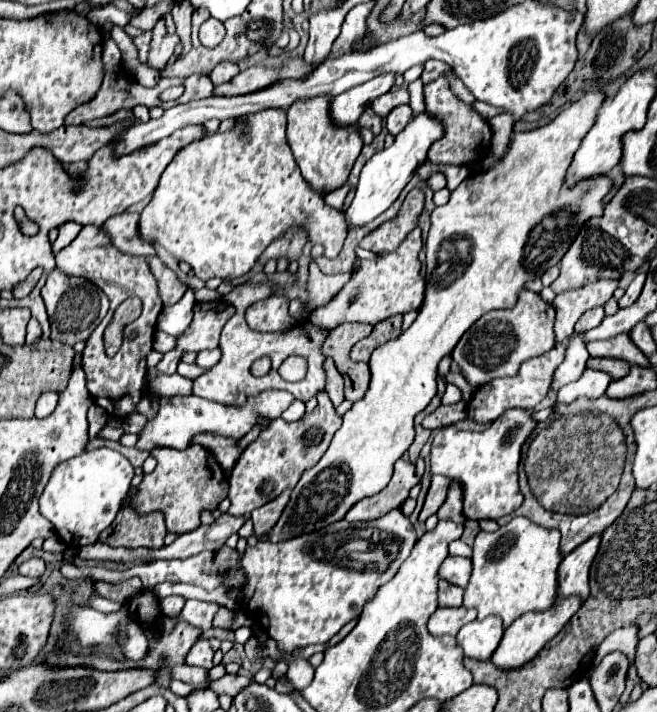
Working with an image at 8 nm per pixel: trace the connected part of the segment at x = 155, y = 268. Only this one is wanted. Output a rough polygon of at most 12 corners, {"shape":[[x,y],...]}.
{"shape":[[144,256],[158,282],[163,308],[186,290],[158,256]]}

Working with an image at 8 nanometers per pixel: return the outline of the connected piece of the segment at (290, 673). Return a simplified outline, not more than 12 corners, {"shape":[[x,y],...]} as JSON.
{"shape":[[291,654],[276,662],[288,662],[287,678],[294,688],[306,688],[314,678],[308,660]]}

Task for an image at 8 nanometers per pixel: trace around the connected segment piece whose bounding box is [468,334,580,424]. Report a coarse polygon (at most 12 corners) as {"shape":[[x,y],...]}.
{"shape":[[572,334],[522,364],[518,376],[480,386],[468,420],[488,424],[506,408],[534,408],[550,390]]}

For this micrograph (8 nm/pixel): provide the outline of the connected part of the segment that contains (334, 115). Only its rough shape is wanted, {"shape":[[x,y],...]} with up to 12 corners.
{"shape":[[376,76],[330,102],[336,128],[358,122],[362,112],[394,84]]}

